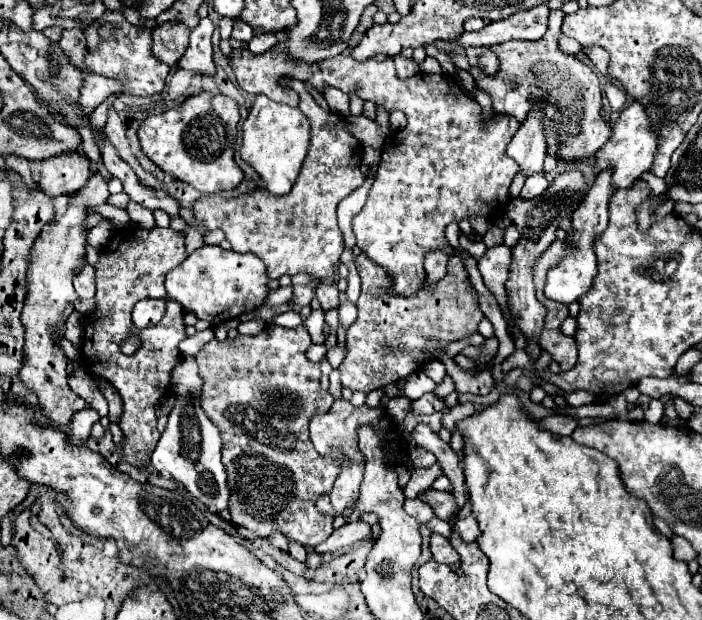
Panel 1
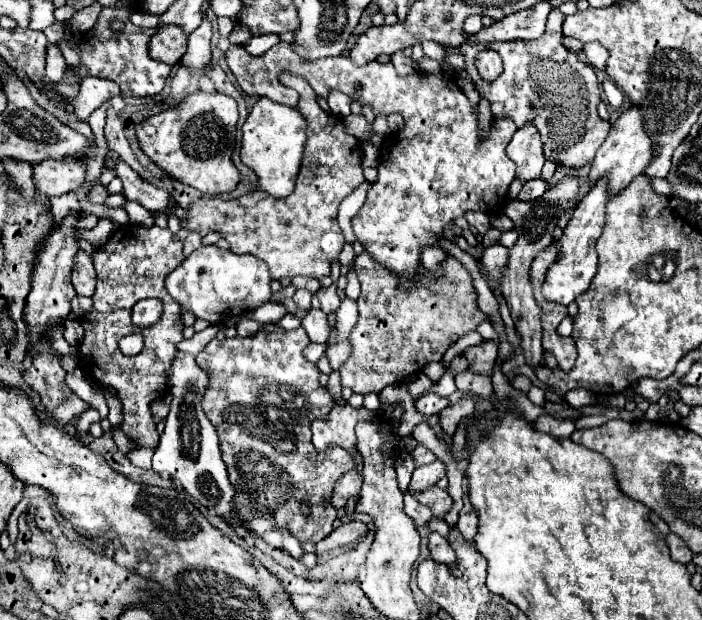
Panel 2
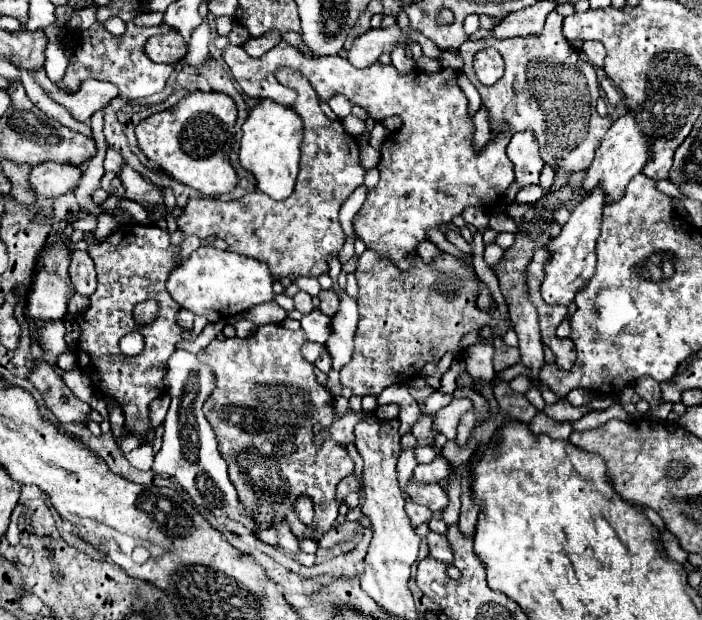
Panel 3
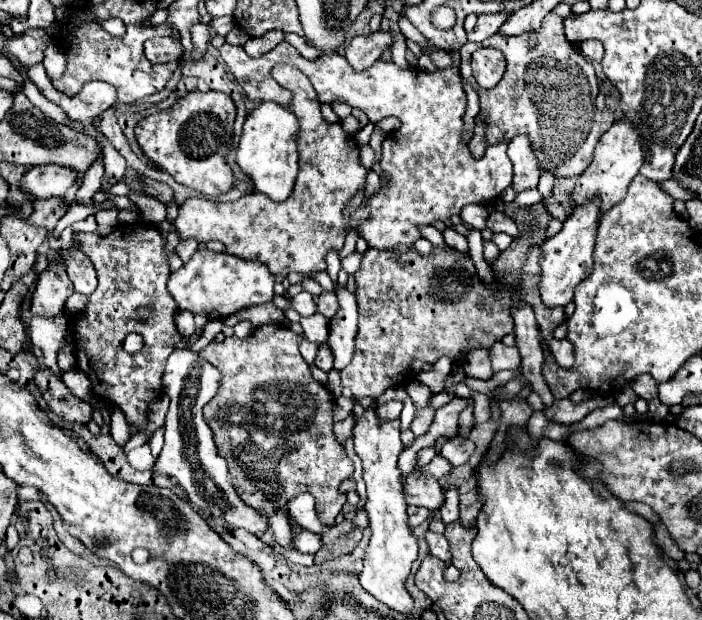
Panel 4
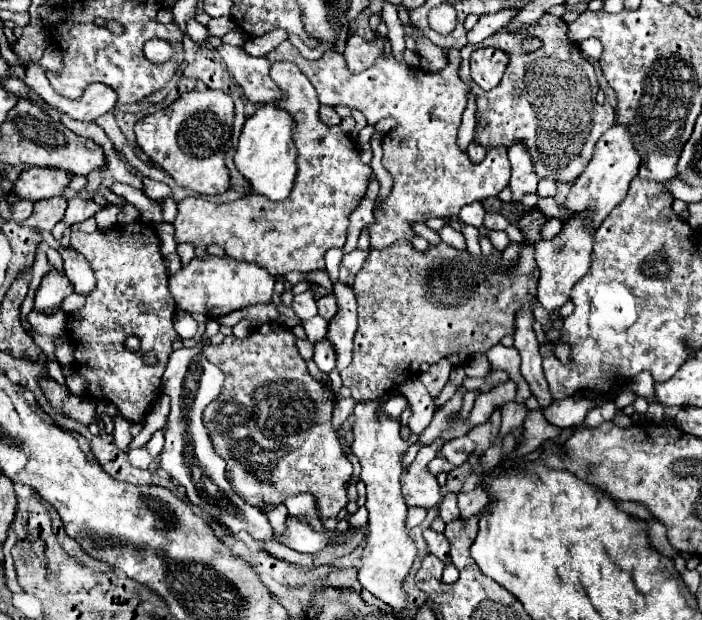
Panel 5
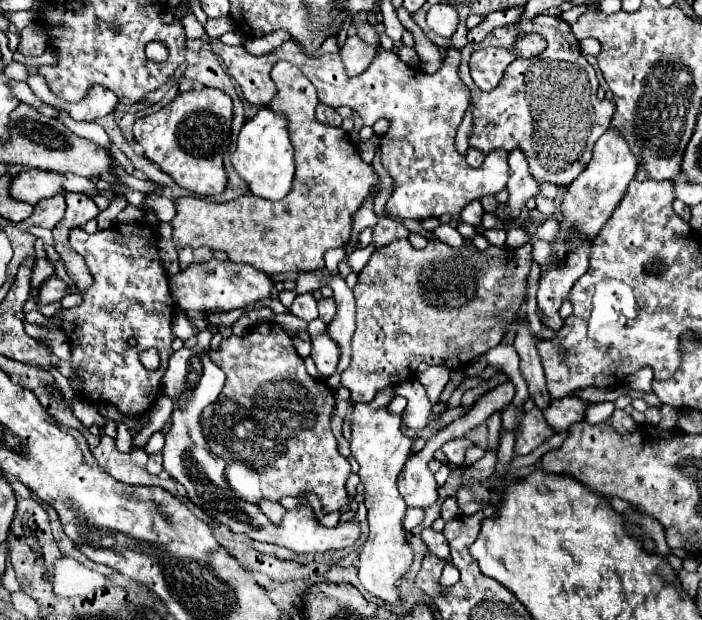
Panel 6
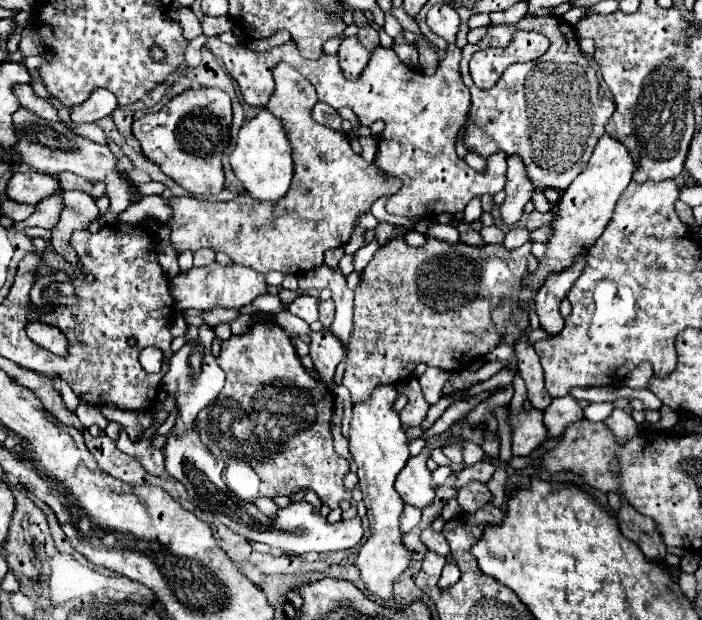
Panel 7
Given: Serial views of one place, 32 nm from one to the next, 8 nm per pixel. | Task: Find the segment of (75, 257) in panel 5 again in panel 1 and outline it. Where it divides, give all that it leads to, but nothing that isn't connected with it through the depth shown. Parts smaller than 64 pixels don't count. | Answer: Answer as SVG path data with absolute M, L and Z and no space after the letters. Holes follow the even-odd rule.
M84 258L80 272L76 274L74 288L76 288L80 298L94 298L94 292L96 292L96 288L94 288L94 268L88 264L86 258Z

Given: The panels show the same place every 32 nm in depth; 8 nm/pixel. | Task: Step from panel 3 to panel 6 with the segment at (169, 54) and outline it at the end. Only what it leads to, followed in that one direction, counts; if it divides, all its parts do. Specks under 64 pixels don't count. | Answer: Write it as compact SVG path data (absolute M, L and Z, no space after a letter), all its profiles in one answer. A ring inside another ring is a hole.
M150 42L150 44L146 46L146 54L148 54L148 58L154 60L154 62L164 62L164 60L168 58L168 50L166 50L166 46L160 44L160 42Z

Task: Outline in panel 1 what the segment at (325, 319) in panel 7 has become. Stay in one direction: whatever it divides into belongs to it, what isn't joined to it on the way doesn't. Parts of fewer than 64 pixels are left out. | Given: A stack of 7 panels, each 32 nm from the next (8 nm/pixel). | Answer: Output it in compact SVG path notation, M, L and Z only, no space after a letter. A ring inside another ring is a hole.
M318 284L318 288L316 288L316 298L320 300L324 312L326 312L326 310L332 310L332 308L338 308L338 304L340 304L340 292L338 292L336 284L330 284L330 286Z

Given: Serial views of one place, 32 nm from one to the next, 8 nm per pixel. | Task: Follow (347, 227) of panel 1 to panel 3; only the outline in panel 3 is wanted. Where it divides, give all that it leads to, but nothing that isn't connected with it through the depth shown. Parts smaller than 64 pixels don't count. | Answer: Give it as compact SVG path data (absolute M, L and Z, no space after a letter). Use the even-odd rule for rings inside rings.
M360 186L360 188L344 202L344 206L342 206L342 210L340 210L340 224L342 224L346 236L354 236L352 220L354 220L354 216L360 212L364 200L366 200L366 186Z

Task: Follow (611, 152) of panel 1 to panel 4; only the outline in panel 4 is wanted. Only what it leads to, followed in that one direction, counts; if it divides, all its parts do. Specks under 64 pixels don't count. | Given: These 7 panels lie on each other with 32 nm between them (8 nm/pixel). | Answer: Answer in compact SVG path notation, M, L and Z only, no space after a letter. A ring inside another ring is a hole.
M616 120L616 124L596 144L594 160L582 172L578 184L574 186L574 190L570 194L570 204L576 208L580 204L586 204L588 200L598 198L600 200L600 218L602 218L602 214L608 208L612 208L620 200L624 200L624 192L628 192L628 184L638 174L642 164L644 164L644 152L640 150L640 140L638 140L636 130L632 130L632 124L628 120Z

